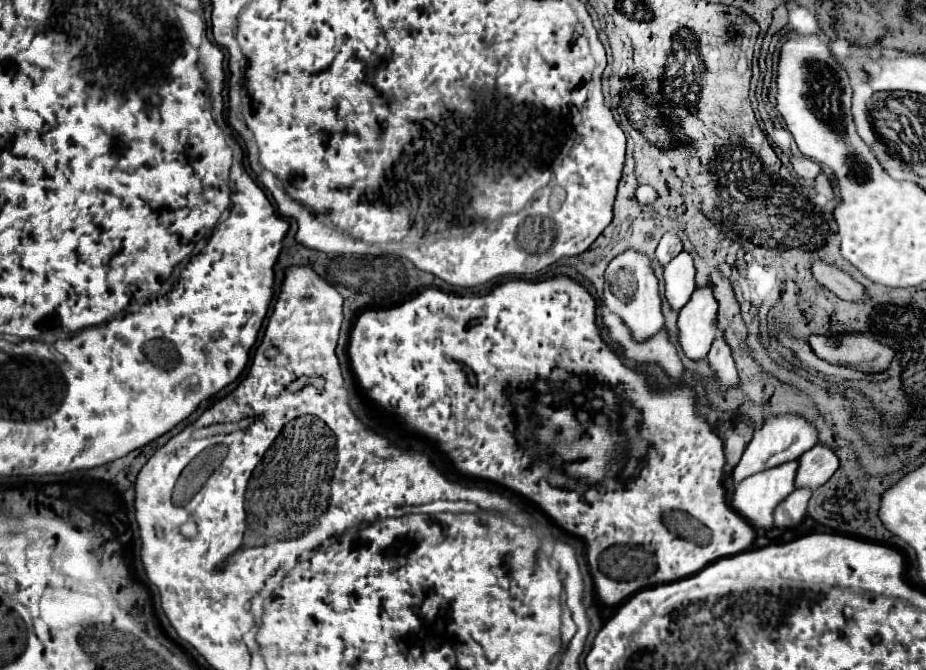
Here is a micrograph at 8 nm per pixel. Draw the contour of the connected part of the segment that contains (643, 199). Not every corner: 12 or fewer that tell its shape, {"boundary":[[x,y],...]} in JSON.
{"boundary":[[648,185],[636,189],[634,197],[640,205],[650,205],[656,191]]}

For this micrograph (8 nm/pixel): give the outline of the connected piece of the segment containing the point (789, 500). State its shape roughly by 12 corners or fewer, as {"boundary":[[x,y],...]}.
{"boundary":[[796,489],[774,511],[774,527],[788,529],[806,517],[812,491]]}

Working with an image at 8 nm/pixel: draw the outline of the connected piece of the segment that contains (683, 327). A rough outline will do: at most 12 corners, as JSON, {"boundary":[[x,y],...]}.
{"boundary":[[696,289],[678,315],[678,345],[702,361],[716,339],[716,301]]}

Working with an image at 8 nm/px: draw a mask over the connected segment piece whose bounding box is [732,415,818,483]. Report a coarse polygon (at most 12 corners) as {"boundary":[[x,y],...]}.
{"boundary":[[798,415],[768,417],[736,465],[734,483],[800,459],[818,443]]}

